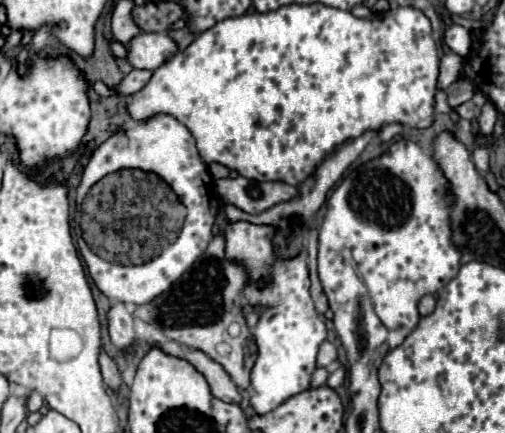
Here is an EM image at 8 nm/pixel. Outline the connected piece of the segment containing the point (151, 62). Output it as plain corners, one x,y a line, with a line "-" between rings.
140,34
130,42
128,62
134,68
156,70
178,52
178,44
168,34

